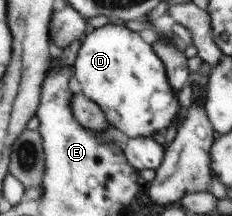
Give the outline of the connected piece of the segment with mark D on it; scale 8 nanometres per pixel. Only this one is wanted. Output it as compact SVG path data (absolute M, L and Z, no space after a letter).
M107 23L100 28L90 28L80 40L79 50L73 60L73 76L79 82L83 96L98 104L108 124L123 132L129 139L151 137L153 132L165 130L173 122L173 112L177 116L177 100L173 100L171 96L171 86L165 78L163 62L138 33L127 29L124 25Z

